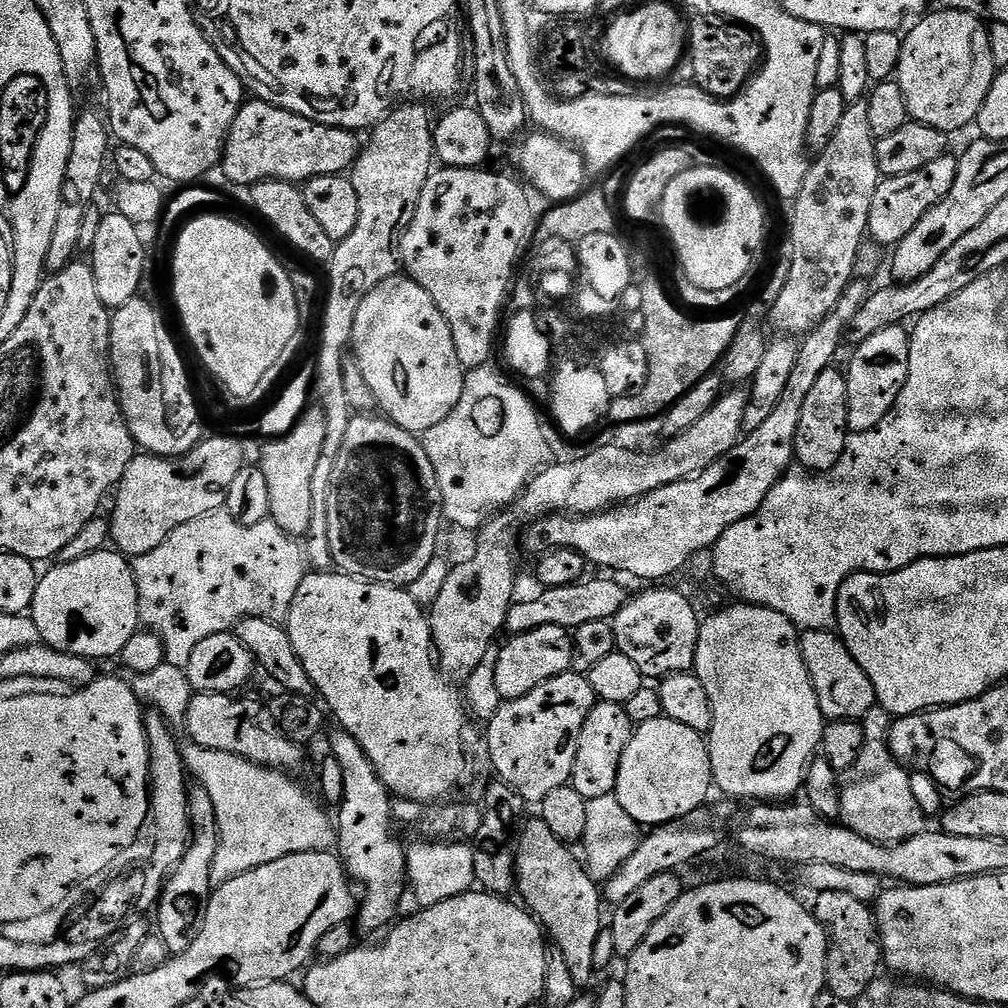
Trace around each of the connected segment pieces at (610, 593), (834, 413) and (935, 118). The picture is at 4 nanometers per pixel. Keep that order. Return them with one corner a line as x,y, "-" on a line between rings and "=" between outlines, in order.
590,580
566,585
564,588
545,587
533,600
524,600
513,603
504,623
509,633
519,634
541,628
547,624
557,624
569,630
582,626
582,622
598,622
599,620
612,620
623,606
626,593
616,580
=
833,366
822,370
815,380
806,402
802,402
802,414
798,418
795,459
801,469
812,474
828,472
842,458
849,438
847,375
=
957,8
929,11
915,21
916,25
903,37
902,58
896,67
895,81
906,98
908,115
915,123
928,124
939,132
951,134
955,128
964,128
975,121
984,104
986,94
996,78
998,66
990,54
990,42
985,21

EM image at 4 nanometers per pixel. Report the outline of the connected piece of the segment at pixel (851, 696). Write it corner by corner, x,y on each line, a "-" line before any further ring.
805,631
800,637
800,649
825,717
832,720
860,720
869,709
877,705
876,691
870,678
864,673
862,666
858,666
858,662
835,631

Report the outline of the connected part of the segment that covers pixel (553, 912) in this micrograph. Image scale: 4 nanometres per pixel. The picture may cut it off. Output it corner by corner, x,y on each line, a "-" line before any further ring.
534,818
524,828
524,833
519,833
516,850
516,888
524,895
523,903
527,905
533,916
540,921
556,942
555,949
566,958
566,966
570,966
570,978
574,978
577,989
584,990
592,980
592,975
597,975
598,969
594,966
594,945
598,943
598,934
602,927
600,921
600,904
602,905
602,888
582,863
581,857
574,856
569,845
560,840
550,830
550,826
541,818

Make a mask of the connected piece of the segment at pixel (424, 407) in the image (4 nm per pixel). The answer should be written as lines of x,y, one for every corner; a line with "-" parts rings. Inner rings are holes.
407,274
394,275
366,294
354,319
350,348
356,351
354,359
362,370
362,378
366,378
366,386
376,396
379,411
410,433
423,434
438,426
462,398
466,369
458,362
450,326
434,298

